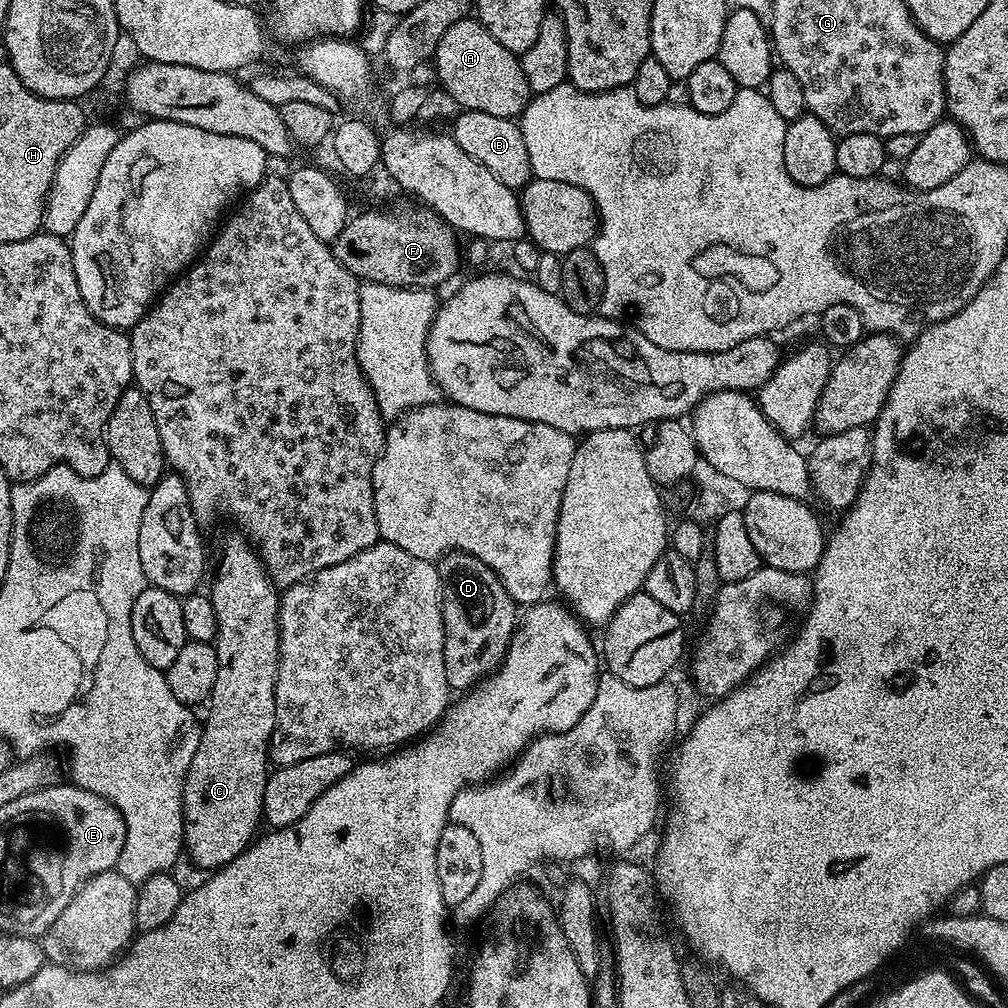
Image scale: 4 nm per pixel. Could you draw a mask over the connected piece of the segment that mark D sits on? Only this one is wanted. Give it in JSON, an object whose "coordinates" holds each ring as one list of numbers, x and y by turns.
{"coordinates":[[458,551,445,552,439,560,435,561,435,565,444,595,440,609,444,615,446,682,449,689,452,690,456,690,456,688,471,690,484,677,492,675,503,664,508,644,512,641,512,633,516,631,518,606,510,598,510,594,506,594,506,586,502,586,498,574,494,574,494,570,490,570,490,566,486,566,486,562,474,558,474,554]]}

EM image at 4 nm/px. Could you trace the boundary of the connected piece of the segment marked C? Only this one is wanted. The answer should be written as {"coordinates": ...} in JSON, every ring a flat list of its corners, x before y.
{"coordinates":[[235,535,226,537,224,545,220,548,220,561,216,564,216,577,213,578,212,589,210,589,212,605,218,618,218,630,214,641,216,657,218,658,218,678,214,678,214,690,206,704,208,717,203,717,202,720,198,750,194,750,190,770,184,779,184,847,186,856,189,856,198,867,208,868,207,870,221,868,223,864,229,864,231,860,238,858,238,854,246,851,257,835,256,827,261,827,266,782,270,771,272,731,276,728,276,675,278,674,278,662,280,661,280,596,276,585,272,583,268,575,268,569,264,567,264,562,260,559,260,553,243,535]]}

